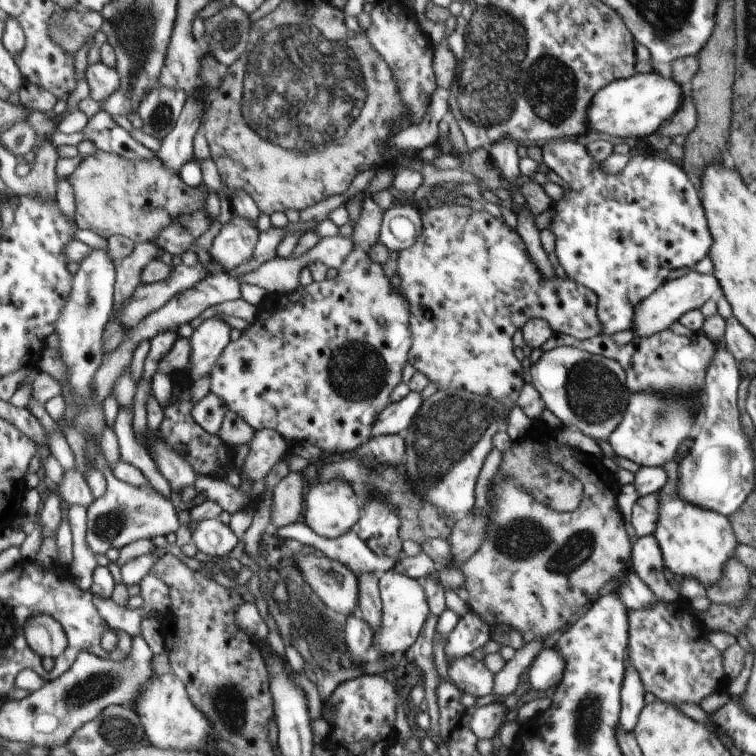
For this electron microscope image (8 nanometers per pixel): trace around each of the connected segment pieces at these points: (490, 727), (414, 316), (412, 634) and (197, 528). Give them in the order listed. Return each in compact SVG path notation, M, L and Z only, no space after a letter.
M491 702L473 710L468 727L471 732L481 740L492 738L498 732L499 727L505 722L507 714L503 702Z
M445 200L445 202L437 207L419 212L420 221L422 222L422 233L409 248L399 251L399 258L395 261L396 271L400 276L398 290L405 297L405 300L408 301L409 312L411 313L409 324L412 329L412 348L409 362L416 371L422 372L429 379L429 382L437 384L437 390L464 390L474 395L489 395L496 401L501 401L506 408L507 418L510 408L516 404L517 397L521 390L523 390L521 364L515 360L513 346L511 346L513 332L519 330L519 326L524 326L528 320L543 319L548 322L553 334L569 334L577 342L599 335L602 330L599 318L596 316L596 294L586 286L577 284L577 281L565 277L559 278L553 276L548 279L542 277L540 269L536 267L536 263L532 260L532 257L528 255L524 240L517 234L516 229L510 229L505 225L502 218L493 218L483 208L481 212L473 212L471 206L453 206L450 200Z
M393 569L384 572L378 578L380 594L380 621L372 636L372 645L380 657L384 654L403 654L417 638L423 621L429 615L426 598L420 582L399 574Z
M203 519L191 526L191 542L207 556L225 556L237 542L233 531L217 519Z

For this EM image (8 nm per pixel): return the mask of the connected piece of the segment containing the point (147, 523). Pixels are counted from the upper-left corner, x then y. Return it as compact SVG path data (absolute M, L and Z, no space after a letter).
M103 472L107 478L108 487L104 497L95 499L88 508L88 533L86 536L89 546L97 556L104 555L109 548L125 548L127 544L138 538L153 538L175 533L179 528L179 520L175 507L175 499L161 496L149 484L142 487L131 486L128 482L119 480L114 472Z

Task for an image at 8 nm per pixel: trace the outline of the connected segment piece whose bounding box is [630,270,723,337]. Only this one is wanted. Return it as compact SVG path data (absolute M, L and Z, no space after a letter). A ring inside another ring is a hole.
M691 270L684 276L680 275L669 280L663 287L656 288L647 298L641 300L635 308L634 318L630 330L634 337L650 337L679 320L681 315L699 307L709 299L718 299L723 294L720 283L711 275L704 275Z

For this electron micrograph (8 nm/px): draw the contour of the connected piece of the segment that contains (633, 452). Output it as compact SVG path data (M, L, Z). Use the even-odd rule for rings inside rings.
M631 393L622 421L609 434L607 442L616 456L627 458L639 467L663 467L675 456L677 446L685 440L693 424L693 414L677 398L657 400L651 393Z

